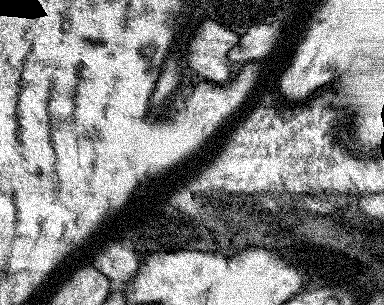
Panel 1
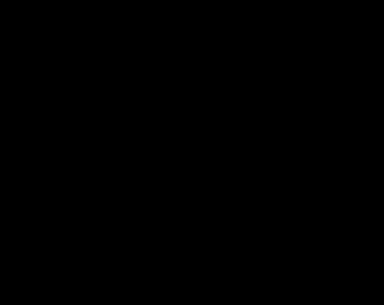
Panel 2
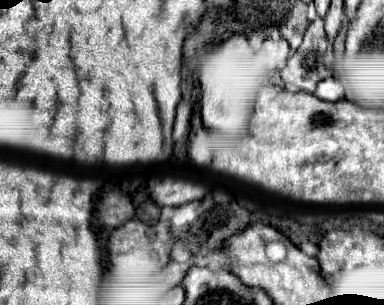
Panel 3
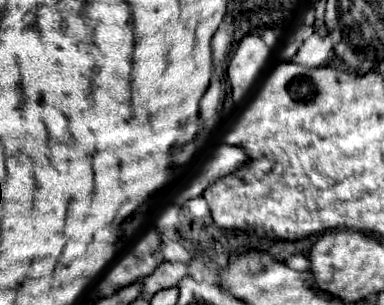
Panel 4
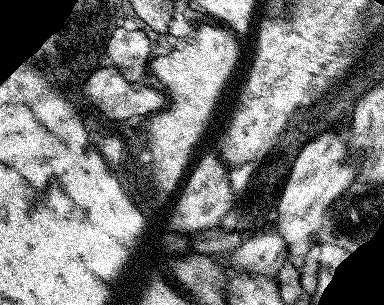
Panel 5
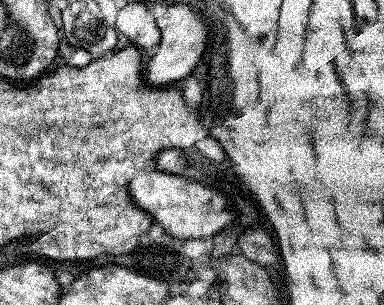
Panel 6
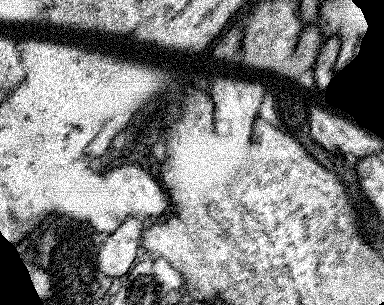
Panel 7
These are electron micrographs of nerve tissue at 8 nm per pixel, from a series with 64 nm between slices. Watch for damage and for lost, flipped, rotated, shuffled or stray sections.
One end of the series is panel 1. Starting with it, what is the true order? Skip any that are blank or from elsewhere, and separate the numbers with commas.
1, 5, 7, 6, 3, 4

